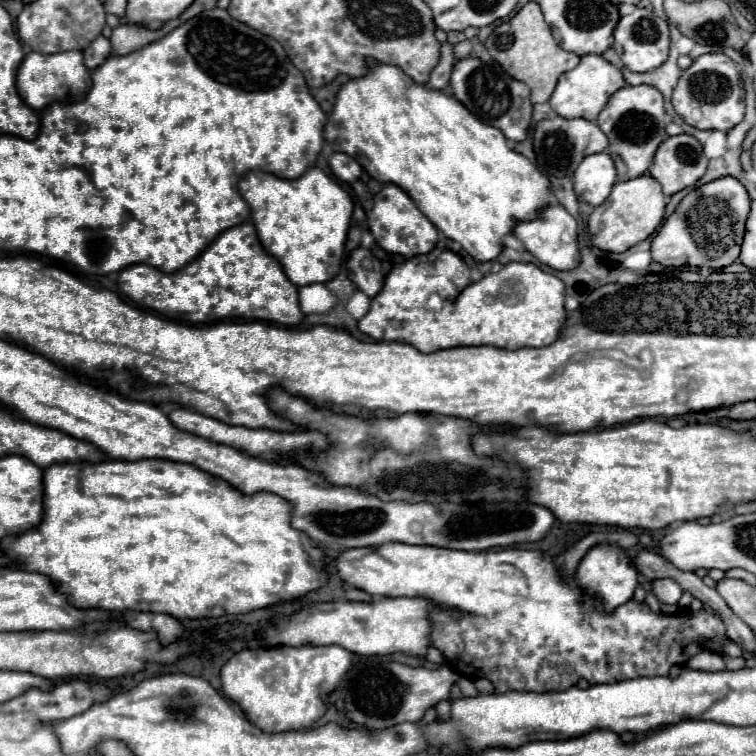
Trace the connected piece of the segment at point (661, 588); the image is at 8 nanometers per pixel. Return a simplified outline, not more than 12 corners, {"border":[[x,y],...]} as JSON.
{"border":[[654,580],[652,594],[660,604],[674,606],[682,590],[674,580]]}

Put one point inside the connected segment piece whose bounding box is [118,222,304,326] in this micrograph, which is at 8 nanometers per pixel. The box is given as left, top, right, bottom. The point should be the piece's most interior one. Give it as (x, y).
(234, 277)

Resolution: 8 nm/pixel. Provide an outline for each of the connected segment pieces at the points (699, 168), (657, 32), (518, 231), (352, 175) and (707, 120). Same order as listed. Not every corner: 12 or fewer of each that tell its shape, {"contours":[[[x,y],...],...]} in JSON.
{"contours":[[[690,134],[666,138],[650,176],[666,196],[694,186],[708,158]],[[646,8],[622,16],[614,48],[628,70],[666,62],[670,28]],[[550,204],[514,236],[554,270],[580,266],[578,224]],[[348,154],[330,156],[338,180],[356,182],[362,166]],[[722,52],[696,58],[672,104],[698,130],[744,118],[744,82]]]}

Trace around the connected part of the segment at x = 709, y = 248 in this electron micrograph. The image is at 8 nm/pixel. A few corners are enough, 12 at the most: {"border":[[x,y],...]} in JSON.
{"border":[[730,176],[682,198],[650,248],[668,268],[736,262],[752,200]]}

